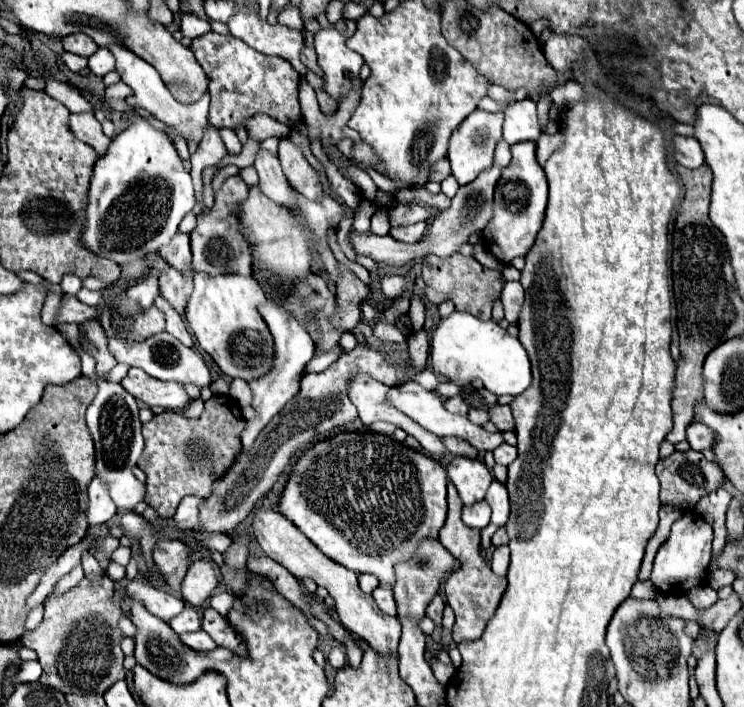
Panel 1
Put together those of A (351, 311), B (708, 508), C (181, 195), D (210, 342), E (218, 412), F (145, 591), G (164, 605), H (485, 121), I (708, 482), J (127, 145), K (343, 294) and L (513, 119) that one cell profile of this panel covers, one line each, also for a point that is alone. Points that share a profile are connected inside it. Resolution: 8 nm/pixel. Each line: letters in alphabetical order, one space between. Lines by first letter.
A K
B
C J
D
E
F G
H
I
L

